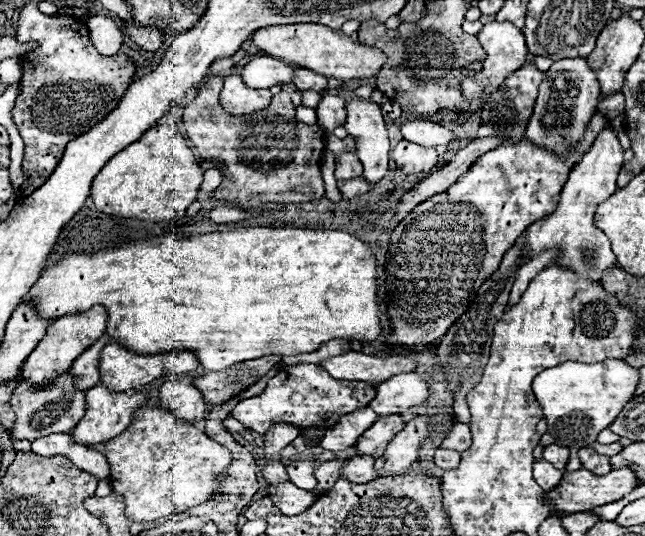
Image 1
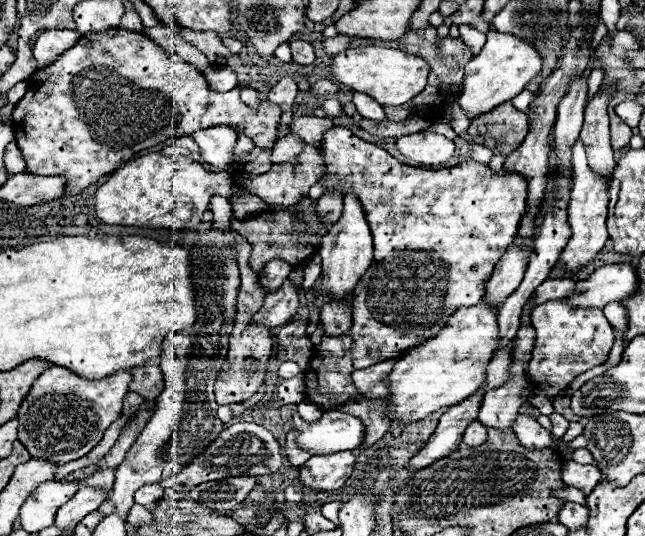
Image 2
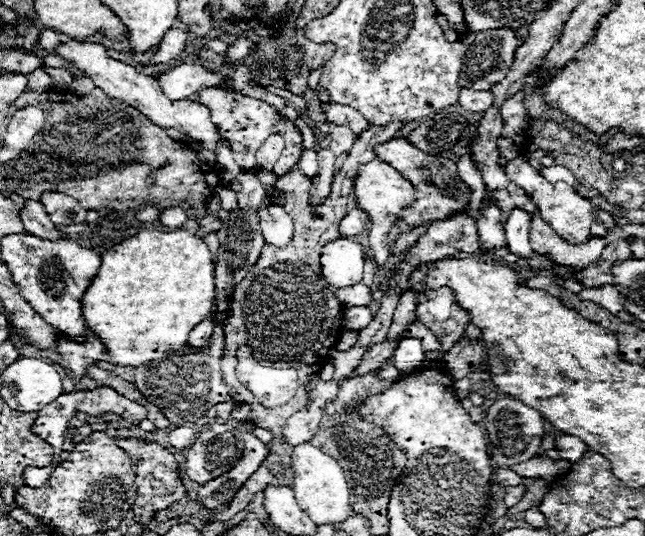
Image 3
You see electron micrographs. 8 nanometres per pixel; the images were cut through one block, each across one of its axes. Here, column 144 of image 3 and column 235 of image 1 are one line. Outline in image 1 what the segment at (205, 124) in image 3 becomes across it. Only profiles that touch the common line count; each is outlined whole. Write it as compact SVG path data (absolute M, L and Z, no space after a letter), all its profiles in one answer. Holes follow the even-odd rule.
M232 74L224 78L224 88L220 92L220 104L224 112L242 116L248 112L258 112L260 108L266 108L272 100L270 90L252 90L242 82L240 74Z

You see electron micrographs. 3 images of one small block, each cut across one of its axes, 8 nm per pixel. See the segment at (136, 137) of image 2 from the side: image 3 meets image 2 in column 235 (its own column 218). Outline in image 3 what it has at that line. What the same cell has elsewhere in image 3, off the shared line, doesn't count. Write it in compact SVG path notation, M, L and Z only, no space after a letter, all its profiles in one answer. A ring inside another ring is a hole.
M206 88L198 94L196 100L210 110L212 122L222 132L222 136L228 140L228 144L234 152L234 160L238 162L238 166L244 172L252 172L258 166L254 154L270 134L280 134L286 140L286 148L278 160L278 176L284 176L286 172L290 172L292 166L300 160L300 154L304 150L302 148L302 136L300 136L298 128L286 116L278 114L278 110L274 106L270 106L262 100L256 100L256 98L244 96L240 92L226 92L220 88Z

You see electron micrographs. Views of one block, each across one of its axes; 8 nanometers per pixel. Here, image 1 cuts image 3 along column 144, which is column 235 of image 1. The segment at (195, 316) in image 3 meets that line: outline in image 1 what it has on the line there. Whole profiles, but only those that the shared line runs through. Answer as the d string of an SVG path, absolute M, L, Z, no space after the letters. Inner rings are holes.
M236 228L230 232L214 232L214 234L202 234L196 237L182 238L177 234L165 234L162 238L137 240L129 242L120 248L100 249L91 256L88 254L68 254L60 262L48 264L44 268L44 274L40 274L40 280L30 288L30 294L24 296L24 302L30 302L36 308L36 314L42 314L44 320L56 320L64 314L80 314L86 312L86 308L92 308L96 304L102 304L108 312L108 328L106 334L112 342L118 342L120 346L136 352L136 354L160 354L170 350L184 350L194 352L200 364L208 370L224 370L232 364L278 354L278 356L290 356L290 354L304 354L314 352L320 348L322 342L344 338L344 340L360 340L360 342L372 342L382 332L382 320L380 310L376 304L376 264L374 254L370 252L368 244L360 242L358 238L340 232L340 230L302 230L302 228Z

